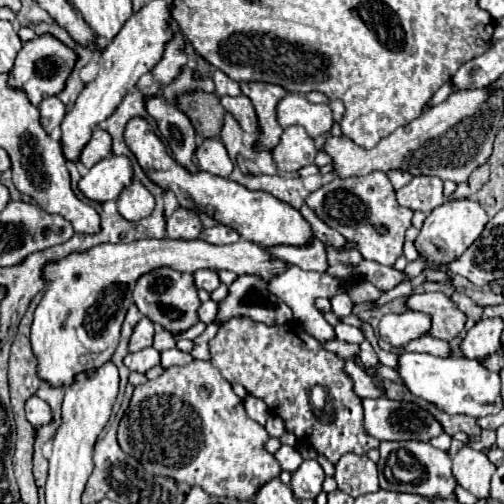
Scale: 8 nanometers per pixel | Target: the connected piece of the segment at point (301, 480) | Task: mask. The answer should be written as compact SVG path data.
M304 460L298 472L292 474L292 490L298 498L316 498L322 492L322 482L326 474L316 460Z

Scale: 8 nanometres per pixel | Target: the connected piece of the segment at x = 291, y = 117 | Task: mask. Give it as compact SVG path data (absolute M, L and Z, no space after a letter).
M288 94L278 104L278 122L282 128L302 126L310 138L330 134L334 118L328 104L312 104L302 94Z

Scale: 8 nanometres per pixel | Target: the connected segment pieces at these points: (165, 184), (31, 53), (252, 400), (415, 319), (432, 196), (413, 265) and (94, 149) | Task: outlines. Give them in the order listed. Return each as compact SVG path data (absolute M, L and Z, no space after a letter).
M136 116L126 124L124 142L128 144L130 152L136 156L136 160L142 166L142 170L146 172L146 176L152 182L156 182L158 186L162 186L164 190L172 190L182 208L194 208L198 212L206 212L216 222L232 226L244 240L252 240L266 248L270 248L270 246L308 246L314 240L314 232L312 232L310 224L304 220L304 216L290 204L274 198L272 194L252 192L234 180L220 178L210 172L204 172L204 170L190 176L190 172L186 172L176 160L172 160L172 156L166 152L166 146L152 132L152 126L144 118Z
M52 34L36 36L36 38L24 42L22 50L18 52L16 64L10 72L10 86L22 88L28 94L30 102L34 106L38 106L44 98L58 96L64 90L66 80L70 78L70 74L74 70L76 60L78 60L78 54L72 48L68 48L64 42L54 38Z
M246 396L244 398L244 408L246 408L246 412L248 412L248 416L252 418L252 420L256 420L258 424L266 424L266 418L268 418L268 406L260 400L260 398L256 398L256 396Z
M404 312L388 314L380 320L380 338L396 348L406 346L410 340L416 340L430 332L432 318L424 312Z
M414 176L414 180L396 192L398 204L410 210L420 210L430 214L436 206L440 206L446 196L442 194L442 180L436 176Z
M422 260L410 262L410 264L404 268L404 282L406 282L406 280L412 280L414 276L418 276L426 266L428 266L428 264L426 264L426 262L422 262Z
M96 128L94 136L90 140L90 144L86 144L86 152L82 152L82 164L86 168L92 168L96 162L100 162L102 158L106 158L112 150L112 138L106 130Z

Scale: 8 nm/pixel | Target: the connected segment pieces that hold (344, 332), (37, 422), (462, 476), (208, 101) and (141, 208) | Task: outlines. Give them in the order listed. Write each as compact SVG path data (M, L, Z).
M336 324L334 326L334 330L336 330L336 336L340 338L340 340L344 340L344 342L354 342L354 344L360 344L362 340L364 340L364 334L356 328L356 326L348 326L348 324Z
M32 396L28 402L26 402L26 418L32 426L40 428L44 424L50 424L52 422L52 410L48 406L48 402L40 400L38 396Z
M462 446L452 458L452 472L458 484L476 498L490 496L490 478L496 472L496 466L488 460L484 452Z
M194 92L194 96L182 96L182 104L178 104L178 108L190 118L200 138L216 138L220 134L226 110L216 94Z
M134 180L130 188L124 188L122 196L118 198L118 212L122 218L130 222L138 222L154 210L154 196L142 186L140 180Z

